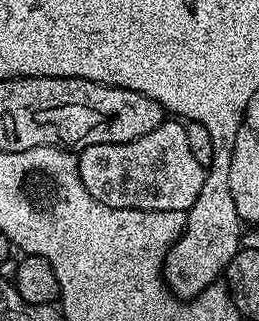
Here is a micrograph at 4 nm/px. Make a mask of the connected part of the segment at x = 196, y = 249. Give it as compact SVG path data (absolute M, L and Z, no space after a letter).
M212 144L211 161L206 165L202 190L186 213L183 233L164 259L165 283L172 294L187 301L213 286L240 250L243 232L233 193L230 192L230 167L220 167L220 163L216 163L216 147Z

